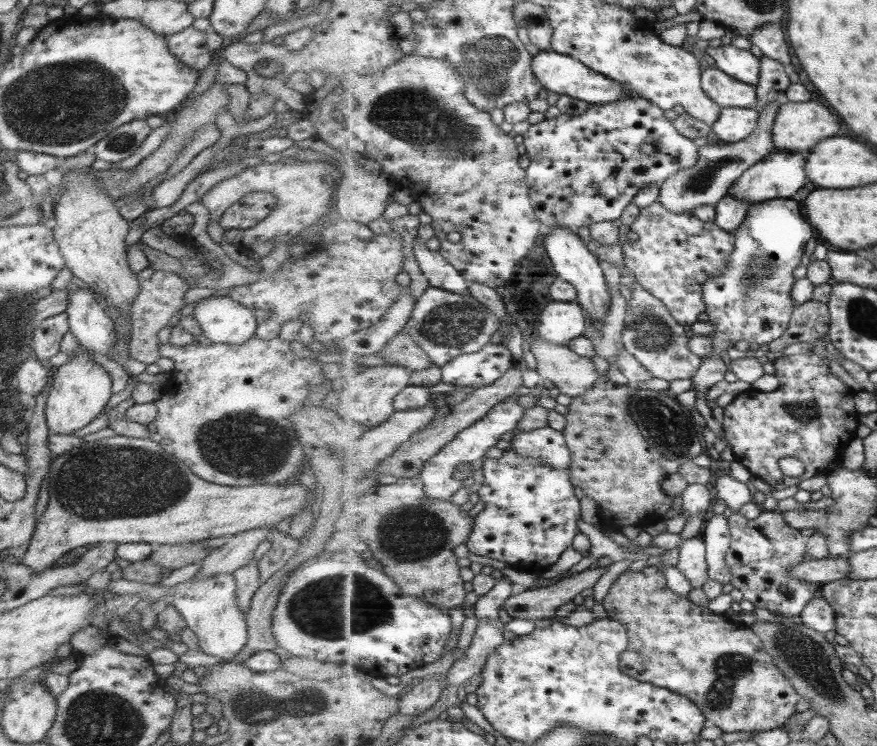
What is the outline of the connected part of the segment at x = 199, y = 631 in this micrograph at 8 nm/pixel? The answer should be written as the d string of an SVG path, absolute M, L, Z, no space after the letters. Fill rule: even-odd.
M217 574L201 579L188 579L181 583L163 587L162 585L139 583L126 580L111 580L107 591L115 595L141 594L149 600L167 600L170 608L176 608L187 622L187 627L196 633L203 653L219 656L222 662L232 661L234 656L248 642L247 622L245 614L238 606L237 582L233 574Z

